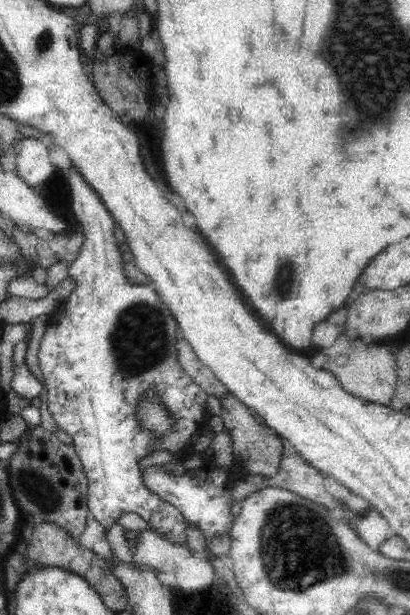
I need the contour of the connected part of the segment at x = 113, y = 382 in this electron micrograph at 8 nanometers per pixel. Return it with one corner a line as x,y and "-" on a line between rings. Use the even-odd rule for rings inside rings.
71,164
67,175
60,183
67,183
72,193
72,211
79,220
85,234
85,242
78,253
78,258
67,268
67,277
73,282
73,291
53,313
53,323
48,323
41,337
37,354
39,368
45,376
47,386
47,405
53,421
71,437
71,445
81,460
88,483
88,511
93,519
109,533
113,525
119,525
119,519
125,513
139,515
156,537
160,537
175,547
187,547
187,525
185,518
169,504
165,504
151,495
142,482
143,470
139,470
137,461
153,453
167,449
183,455
187,439
209,424
204,420
208,394
202,389
178,363
175,342
179,334
176,318
159,299
158,293
151,286
129,282
125,276
125,262
115,238
117,225
113,216
103,204
99,194
85,182
-
151,386
160,393
163,404
175,418
176,425
169,438
154,439
149,432
139,428
134,420
134,409
141,393

